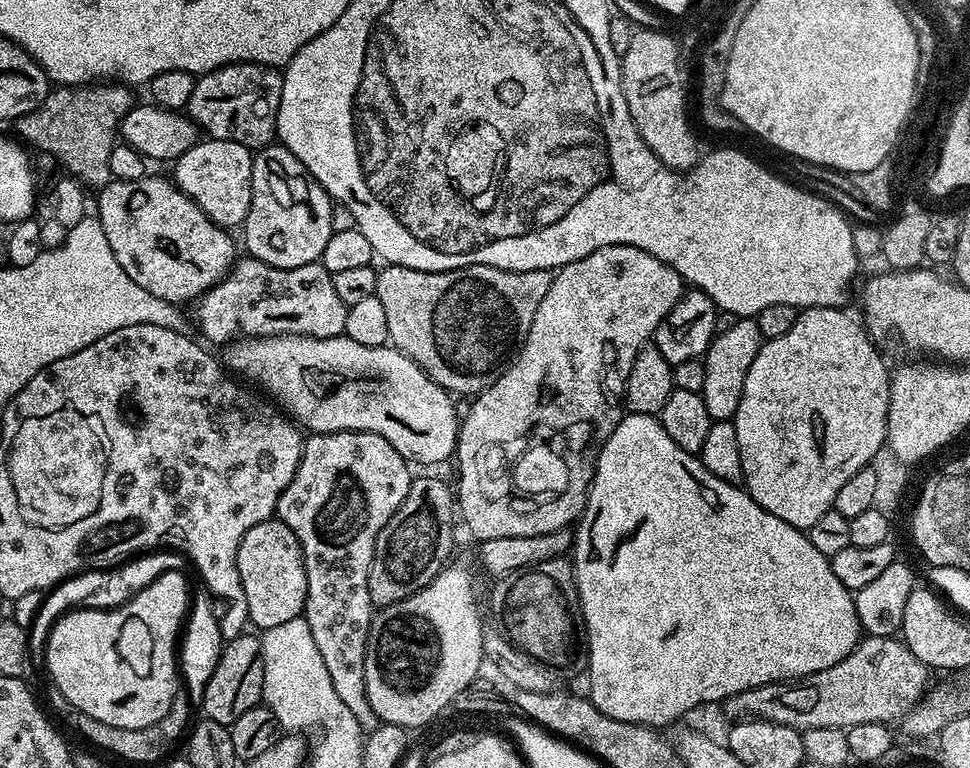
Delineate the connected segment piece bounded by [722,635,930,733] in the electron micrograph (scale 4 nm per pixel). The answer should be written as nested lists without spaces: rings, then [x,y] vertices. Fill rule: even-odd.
[[[865,635],[856,649],[842,662],[834,662],[826,670],[818,670],[809,676],[802,676],[799,680],[776,680],[773,684],[754,686],[750,690],[742,690],[742,694],[734,694],[723,701],[722,709],[729,716],[729,721],[739,722],[749,718],[765,720],[782,726],[790,726],[801,733],[823,728],[840,728],[847,730],[854,726],[862,726],[866,722],[891,725],[892,720],[903,721],[903,718],[920,699],[924,697],[929,687],[930,670],[899,639],[891,636]]]

